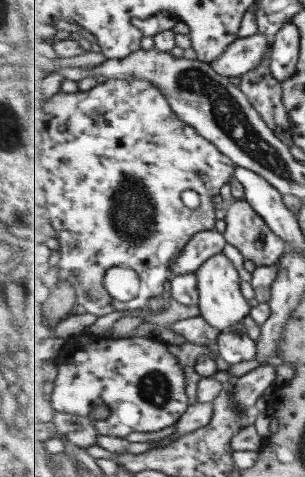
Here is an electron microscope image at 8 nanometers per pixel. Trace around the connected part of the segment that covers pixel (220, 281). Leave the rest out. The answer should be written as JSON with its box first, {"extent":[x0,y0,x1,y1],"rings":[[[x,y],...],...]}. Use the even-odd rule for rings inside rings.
{"extent":[198,253,252,332],"rings":[[[225,253],[209,259],[198,272],[200,278],[200,310],[201,314],[213,327],[227,332],[235,325],[243,323],[252,313],[252,303],[243,295],[243,279],[239,269],[229,261]]]}

